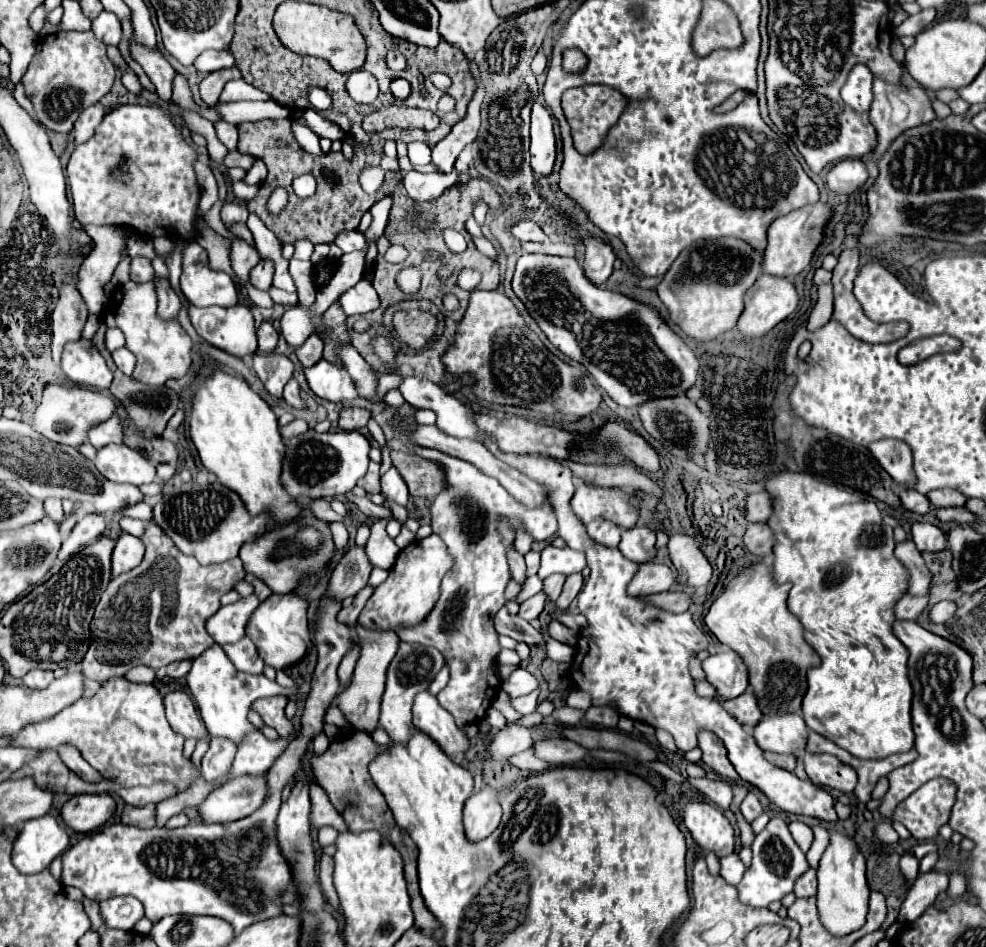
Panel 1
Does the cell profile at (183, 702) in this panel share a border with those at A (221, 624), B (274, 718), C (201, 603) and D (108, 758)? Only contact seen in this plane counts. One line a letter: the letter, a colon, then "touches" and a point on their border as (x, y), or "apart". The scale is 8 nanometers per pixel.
A: apart
B: apart
C: apart
D: touches (168, 721)

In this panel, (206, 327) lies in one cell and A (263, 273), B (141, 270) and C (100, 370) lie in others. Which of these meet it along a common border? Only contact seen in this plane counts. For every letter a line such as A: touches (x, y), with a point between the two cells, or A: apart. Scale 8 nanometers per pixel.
A: apart
B: apart
C: apart

